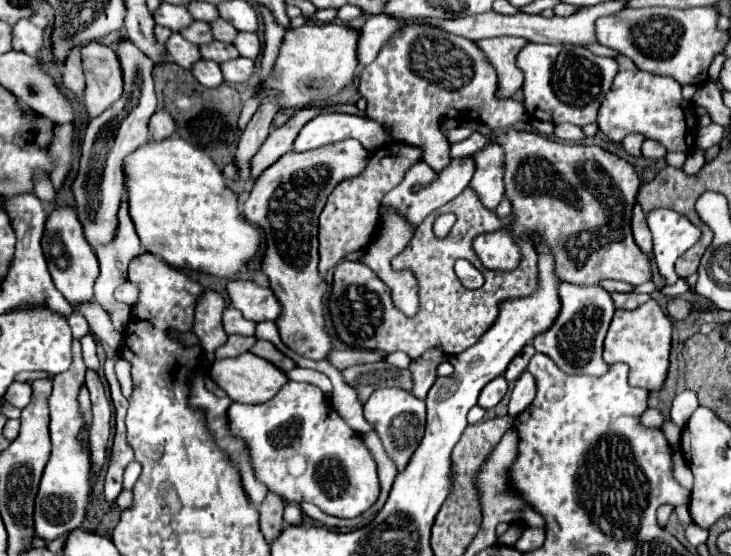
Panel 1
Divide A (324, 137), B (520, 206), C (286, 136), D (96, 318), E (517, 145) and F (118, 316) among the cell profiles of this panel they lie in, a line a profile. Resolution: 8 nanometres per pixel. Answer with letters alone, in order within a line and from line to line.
A
B E
C
D
F

